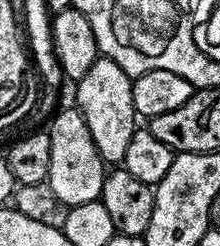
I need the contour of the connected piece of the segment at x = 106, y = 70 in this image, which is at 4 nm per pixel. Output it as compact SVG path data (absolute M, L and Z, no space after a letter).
M100 57L94 62L92 69L88 69L88 73L84 73L84 77L77 80L76 87L76 110L84 117L88 133L92 133L92 141L96 141L96 149L103 164L121 164L128 144L132 142L132 133L136 130L136 116L132 105L132 76L124 73L124 69L116 65L116 61Z

